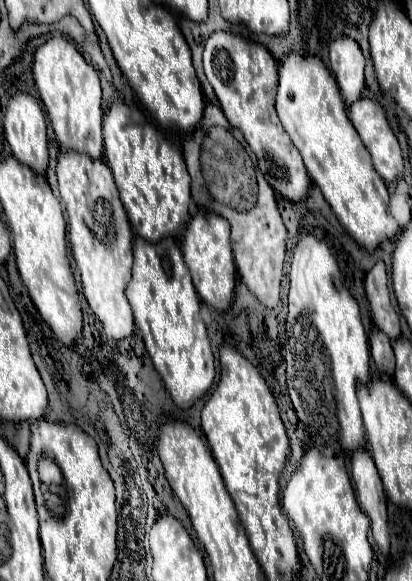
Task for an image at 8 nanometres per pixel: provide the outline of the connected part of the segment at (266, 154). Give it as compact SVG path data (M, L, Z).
M216 31L206 39L204 45L204 73L214 87L214 93L228 123L242 131L246 143L256 155L258 169L262 171L274 193L292 203L304 201L308 197L312 181L298 149L290 141L276 115L274 97L278 85L278 65L268 49L240 35Z

